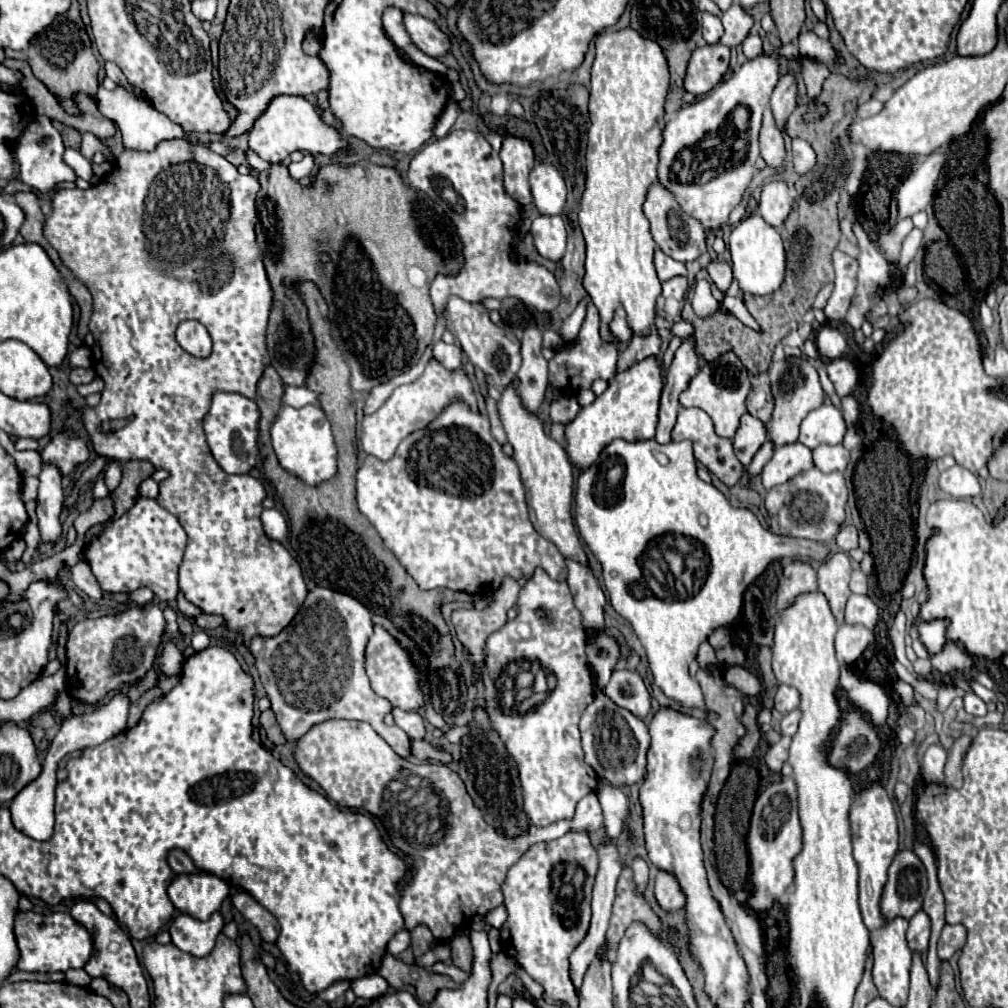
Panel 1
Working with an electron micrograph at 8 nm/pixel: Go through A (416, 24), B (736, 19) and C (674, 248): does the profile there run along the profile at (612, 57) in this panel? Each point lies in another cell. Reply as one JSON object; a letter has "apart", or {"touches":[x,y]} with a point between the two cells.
{"A":"apart","B":"apart","C":{"touches":[646,216]}}

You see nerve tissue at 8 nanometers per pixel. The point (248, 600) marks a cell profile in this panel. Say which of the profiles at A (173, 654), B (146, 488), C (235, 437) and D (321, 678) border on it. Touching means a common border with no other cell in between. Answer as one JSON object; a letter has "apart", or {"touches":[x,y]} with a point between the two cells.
{"A":"apart","B":{"touches":[158,490]},"C":{"touches":[205,433]},"D":{"touches":[285,627]}}

